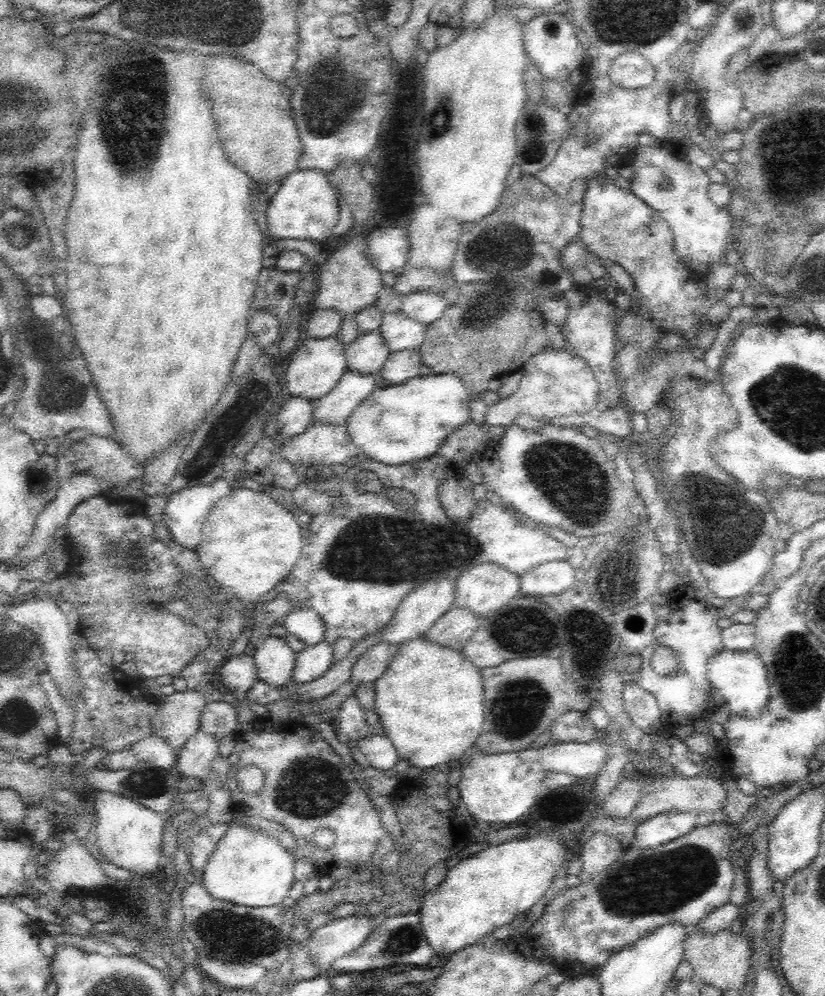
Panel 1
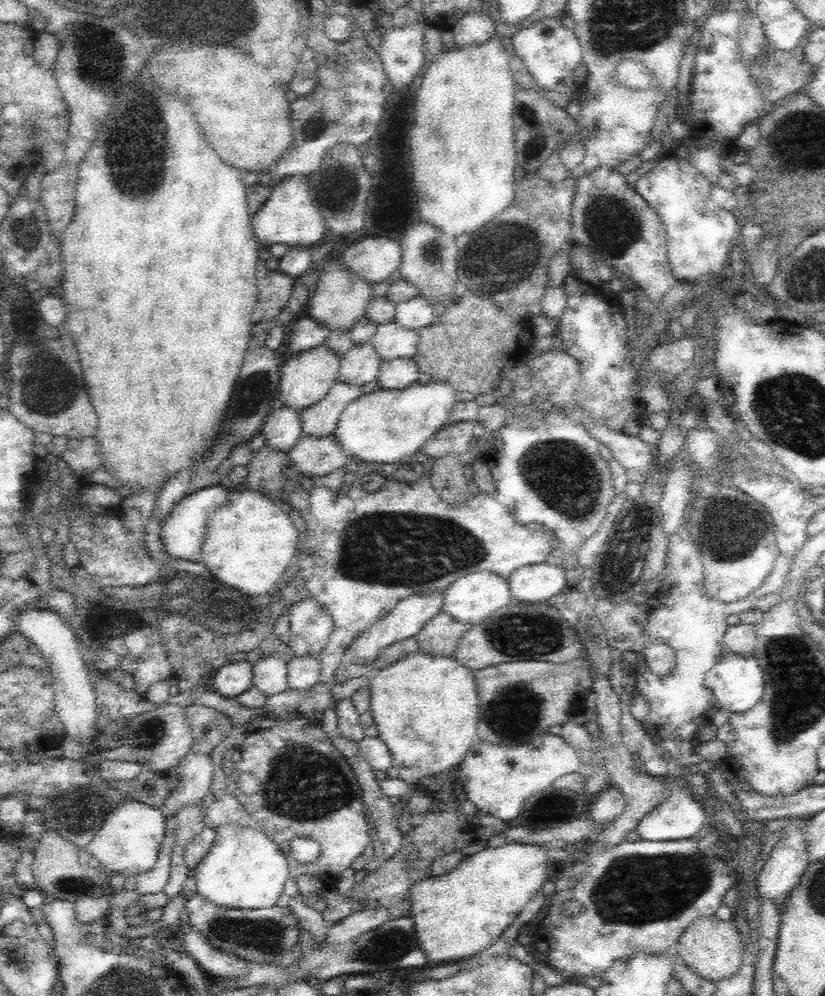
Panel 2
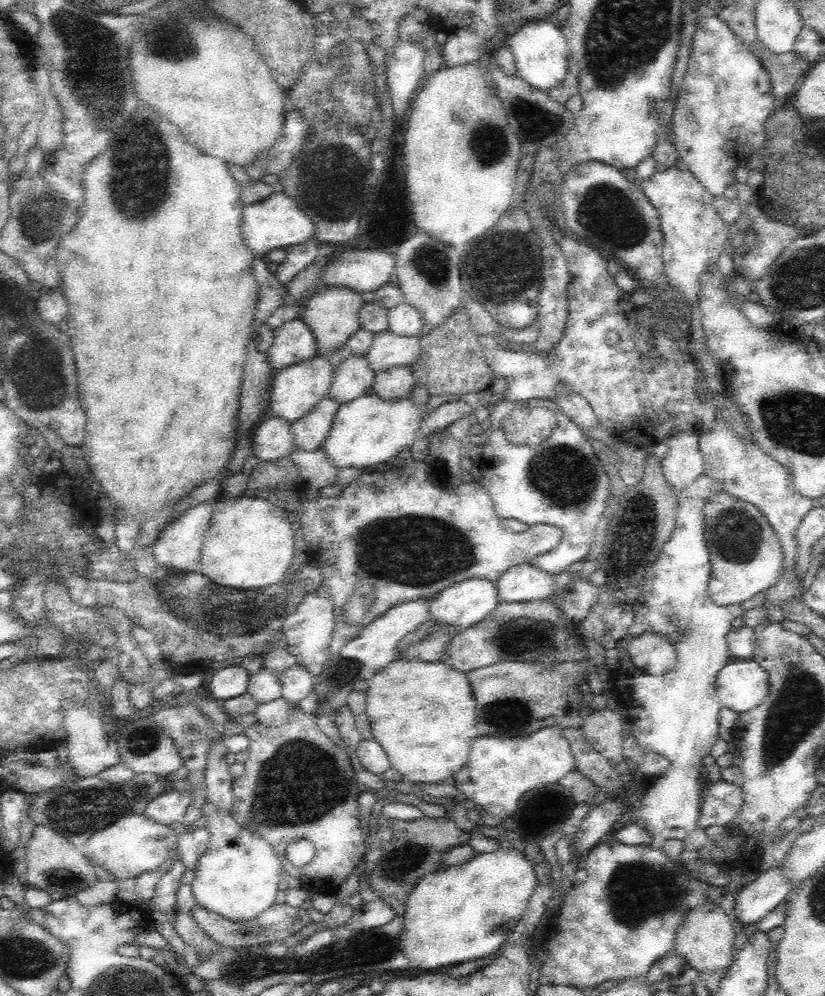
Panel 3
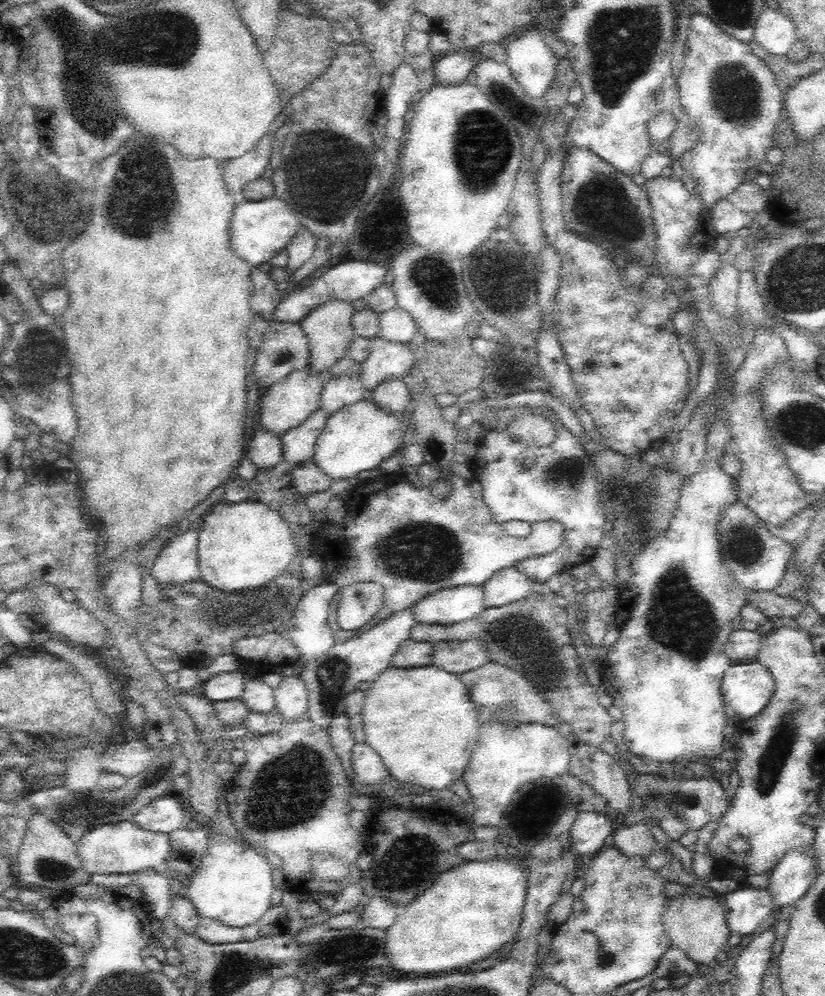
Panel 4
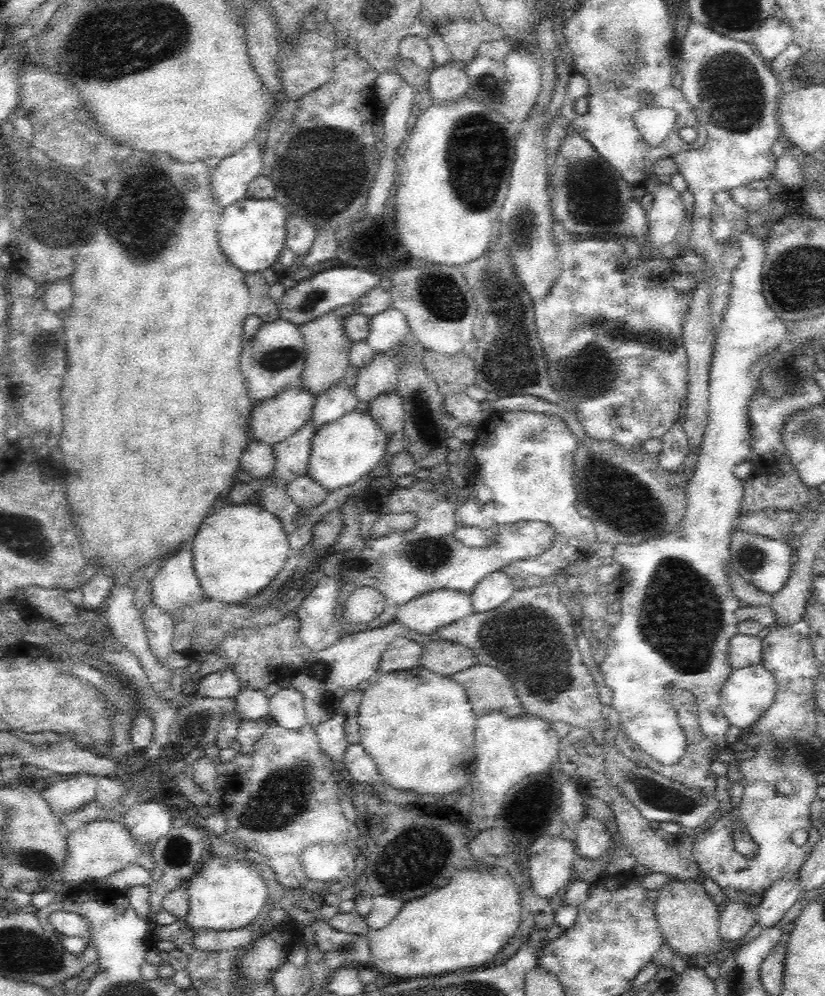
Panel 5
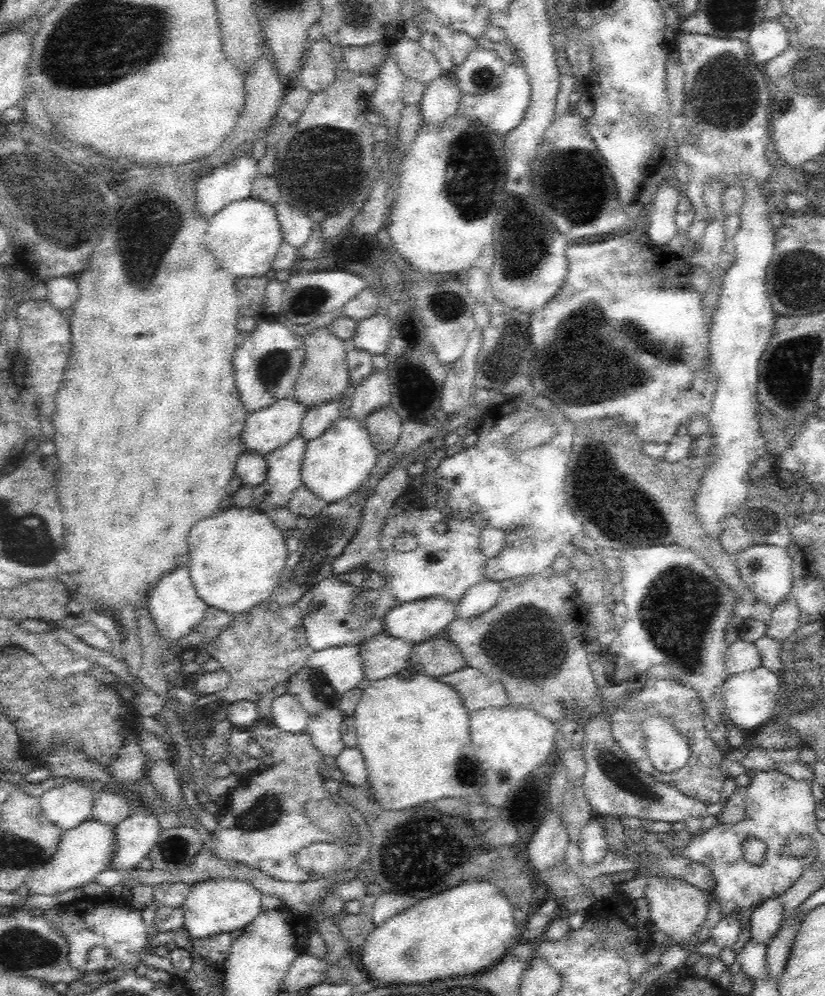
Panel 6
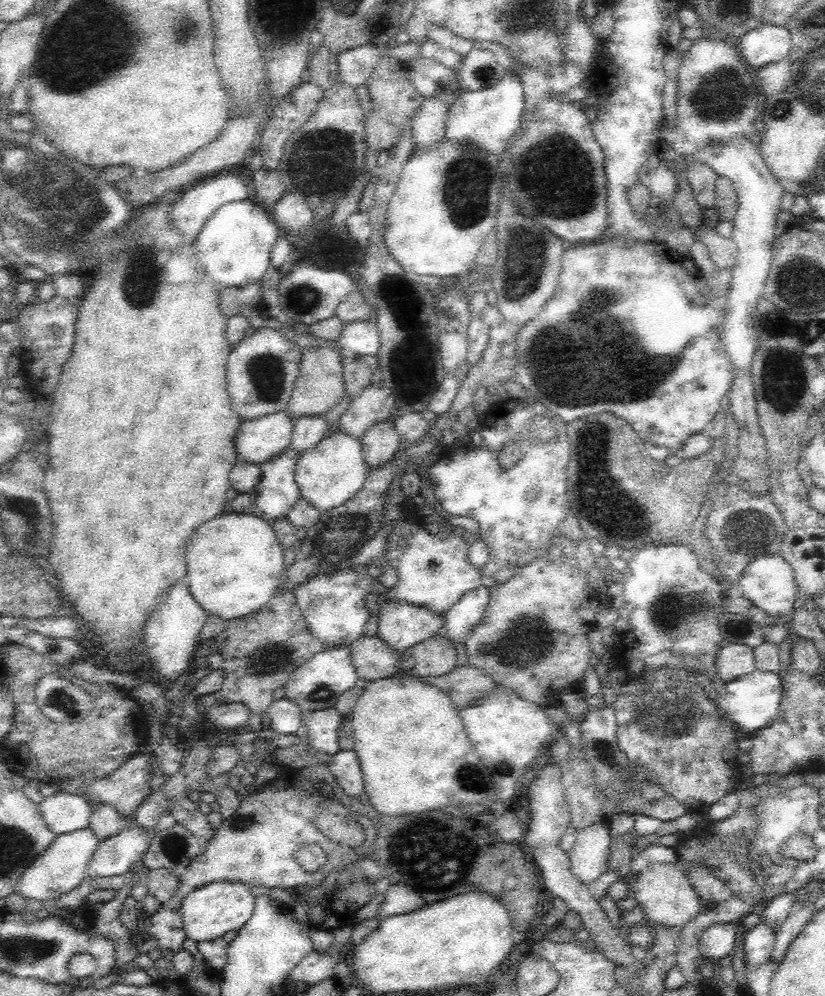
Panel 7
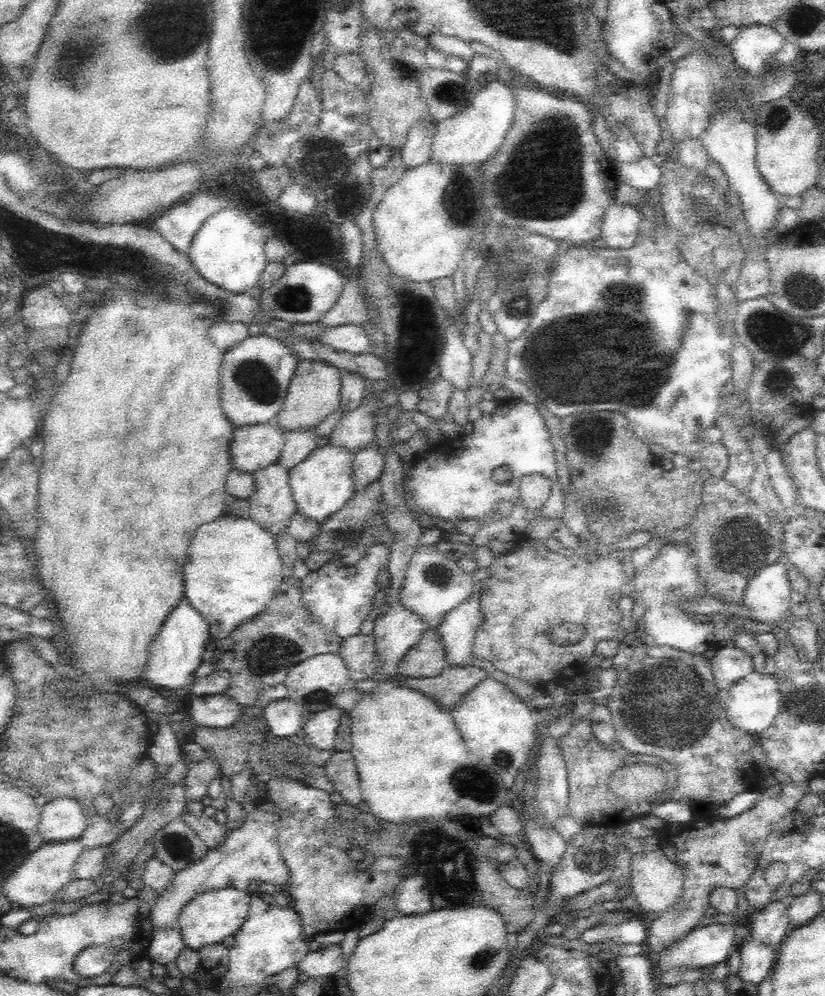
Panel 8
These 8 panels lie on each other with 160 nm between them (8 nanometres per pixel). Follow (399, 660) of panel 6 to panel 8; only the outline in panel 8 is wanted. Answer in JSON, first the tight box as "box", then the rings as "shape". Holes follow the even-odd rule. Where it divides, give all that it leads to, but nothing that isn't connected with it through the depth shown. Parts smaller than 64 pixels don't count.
{"box":[338,633,380,682],"shape":[[[356,633],[342,639],[338,654],[346,665],[350,679],[356,682],[366,678],[376,680],[380,665],[372,635]]]}

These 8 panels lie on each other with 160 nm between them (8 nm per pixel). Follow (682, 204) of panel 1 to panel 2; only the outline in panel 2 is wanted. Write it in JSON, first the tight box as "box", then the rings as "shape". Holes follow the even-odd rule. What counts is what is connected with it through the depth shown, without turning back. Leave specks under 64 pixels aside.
{"box":[635,154,740,282],"shape":[[[668,154],[656,161],[656,166],[637,180],[635,190],[664,223],[669,268],[676,282],[697,282],[706,273],[721,278],[723,270],[730,265],[731,248],[738,242],[740,221],[710,198],[712,183],[689,158],[677,159]]]}

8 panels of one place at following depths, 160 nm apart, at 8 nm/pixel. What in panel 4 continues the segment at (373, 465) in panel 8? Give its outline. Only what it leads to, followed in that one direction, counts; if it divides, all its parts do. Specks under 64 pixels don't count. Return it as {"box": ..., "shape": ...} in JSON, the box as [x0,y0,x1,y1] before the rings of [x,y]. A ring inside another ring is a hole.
{"box":[371,378,411,415],"shape":[[[402,378],[384,380],[371,391],[373,392],[372,400],[381,411],[406,415],[405,410],[410,406],[411,396],[410,389]]]}

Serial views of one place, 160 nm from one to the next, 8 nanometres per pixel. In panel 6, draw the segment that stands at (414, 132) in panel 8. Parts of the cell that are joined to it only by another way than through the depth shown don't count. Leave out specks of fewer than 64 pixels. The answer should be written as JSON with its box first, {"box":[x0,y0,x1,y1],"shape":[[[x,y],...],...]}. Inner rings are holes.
{"box":[419,73,461,127],"shape":[[[453,73],[444,74],[429,82],[419,102],[424,125],[437,127],[455,116],[461,93]]]}

